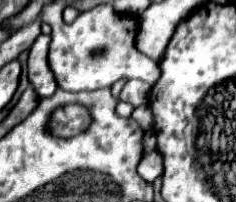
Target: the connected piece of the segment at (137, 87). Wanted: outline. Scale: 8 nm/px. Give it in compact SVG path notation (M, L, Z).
M129 80L129 82L125 84L125 88L121 90L119 100L129 102L129 104L133 104L133 106L141 106L141 104L147 104L147 100L149 100L149 90L151 90L151 86L147 86L145 82L141 82L141 80Z

